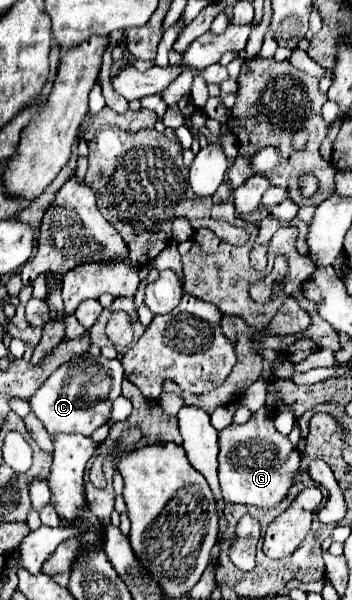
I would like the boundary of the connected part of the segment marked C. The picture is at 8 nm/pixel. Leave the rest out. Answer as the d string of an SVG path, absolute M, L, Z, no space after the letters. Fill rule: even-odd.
M84 353L58 367L44 381L44 385L32 395L30 405L34 415L42 421L42 425L48 429L50 435L56 433L92 435L98 427L110 421L112 403L120 397L122 379L124 379L124 369L118 359L106 359L102 355L94 357ZM98 405L100 405L100 415L98 415Z

